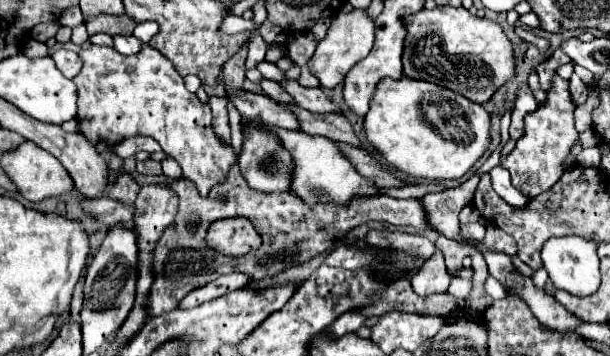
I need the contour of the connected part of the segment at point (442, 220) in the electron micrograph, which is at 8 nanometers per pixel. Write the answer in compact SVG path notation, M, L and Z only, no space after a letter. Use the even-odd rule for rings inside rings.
M474 173L468 181L460 183L458 187L446 189L442 193L428 193L422 197L428 221L432 223L432 227L438 229L440 235L460 241L460 237L458 237L458 213L468 201L472 201L478 179L480 179L480 175Z

